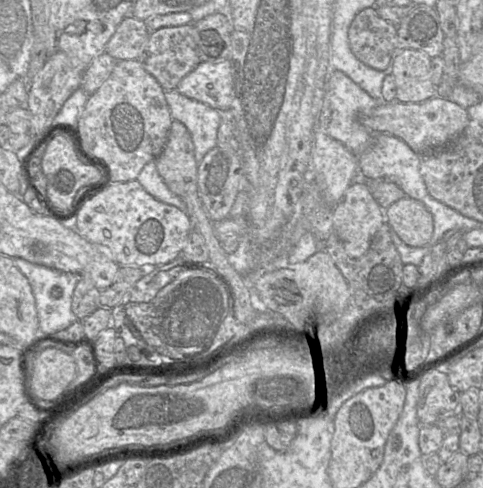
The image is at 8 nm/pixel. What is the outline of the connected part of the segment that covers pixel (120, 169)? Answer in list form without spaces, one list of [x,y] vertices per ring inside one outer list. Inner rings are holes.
[[[137,60],[117,61],[109,77],[88,96],[78,127],[83,148],[108,164],[112,183],[136,180],[142,168],[161,154],[171,124],[165,90]]]

